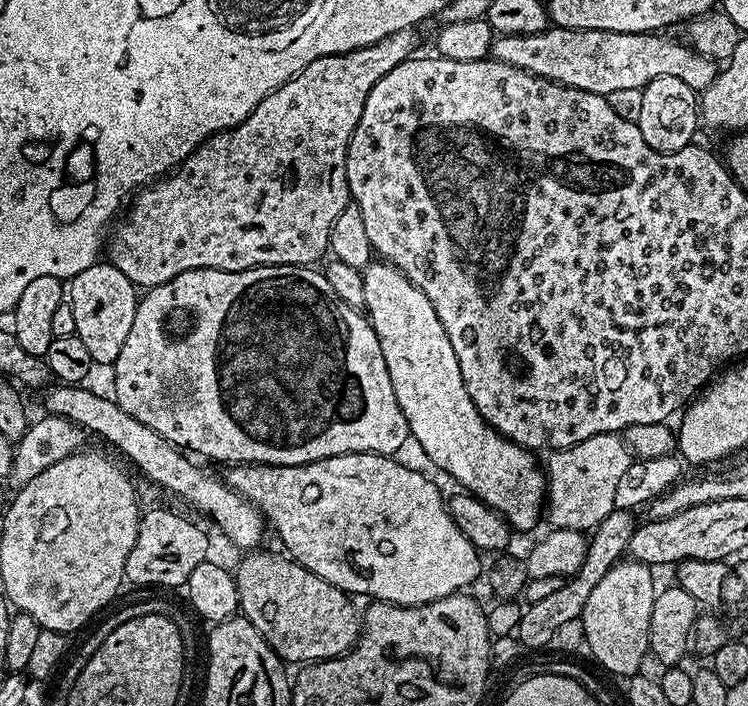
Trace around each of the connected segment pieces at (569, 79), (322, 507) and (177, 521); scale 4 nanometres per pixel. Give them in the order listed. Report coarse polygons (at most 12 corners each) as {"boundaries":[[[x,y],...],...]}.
{"boundaries":[[[548,26],[497,35],[491,59],[609,98],[717,61],[654,32]],[[377,452],[222,479],[353,597],[468,590],[481,553]],[[168,508],[143,513],[125,577],[187,585],[208,536]]]}

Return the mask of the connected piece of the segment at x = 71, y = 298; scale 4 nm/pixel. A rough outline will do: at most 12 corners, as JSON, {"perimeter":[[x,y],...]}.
{"perimeter":[[111,262],[72,277],[66,300],[93,365],[115,365],[137,285]]}

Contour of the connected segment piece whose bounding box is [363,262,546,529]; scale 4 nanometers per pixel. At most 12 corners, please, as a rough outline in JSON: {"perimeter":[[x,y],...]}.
{"perimeter":[[363,273],[411,439],[513,529],[546,472],[474,406],[430,298]]}

